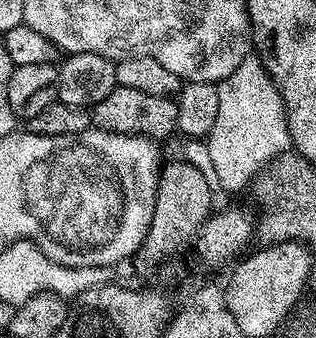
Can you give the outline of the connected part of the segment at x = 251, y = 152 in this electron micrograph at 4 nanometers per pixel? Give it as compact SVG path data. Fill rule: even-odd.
M247 57L230 78L222 80L218 92L220 110L216 113L216 125L205 136L204 142L187 142L190 144L184 157L196 165L204 177L216 180L217 186L219 183L226 191L240 191L251 184L262 167L277 155L291 150L286 110L276 85L254 57ZM202 143L206 143L206 147Z

